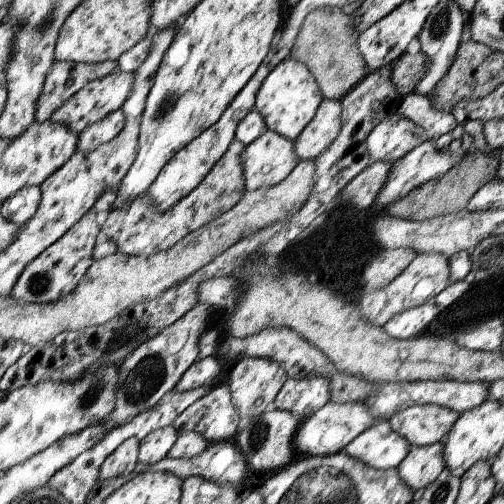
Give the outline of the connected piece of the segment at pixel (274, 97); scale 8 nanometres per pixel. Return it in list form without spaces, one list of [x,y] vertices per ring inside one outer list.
[[[288,57],[266,76],[255,96],[254,107],[262,115],[267,130],[273,130],[276,134],[294,142],[298,140],[302,130],[310,124],[310,120],[316,116],[318,106],[323,100],[322,91],[308,67]]]

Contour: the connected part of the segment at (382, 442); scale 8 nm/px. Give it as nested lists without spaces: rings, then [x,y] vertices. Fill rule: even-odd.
[[[387,420],[367,428],[344,448],[348,456],[362,460],[372,468],[388,470],[408,456],[410,442],[392,428]]]

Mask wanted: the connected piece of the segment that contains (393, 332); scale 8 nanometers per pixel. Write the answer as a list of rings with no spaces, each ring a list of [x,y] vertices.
[[[428,302],[392,316],[383,329],[394,339],[408,340],[424,333],[428,324],[436,318],[438,307],[434,302]]]

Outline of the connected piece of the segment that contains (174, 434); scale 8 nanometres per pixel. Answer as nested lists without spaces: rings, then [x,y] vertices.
[[[164,426],[147,434],[139,446],[139,462],[142,465],[152,465],[168,457],[168,453],[178,440],[179,433],[172,426]]]

